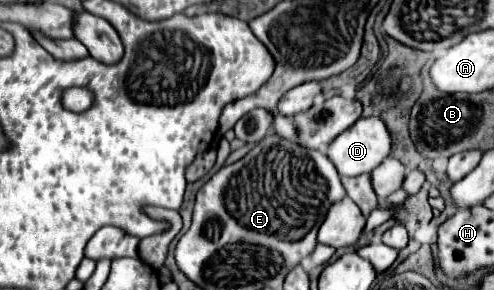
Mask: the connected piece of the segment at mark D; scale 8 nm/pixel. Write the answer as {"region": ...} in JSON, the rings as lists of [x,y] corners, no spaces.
{"region":[[[371,116],[359,118],[351,128],[347,128],[347,132],[341,132],[333,140],[327,156],[331,158],[341,176],[359,176],[377,168],[389,156],[389,152],[391,152],[391,132],[381,118]]]}

